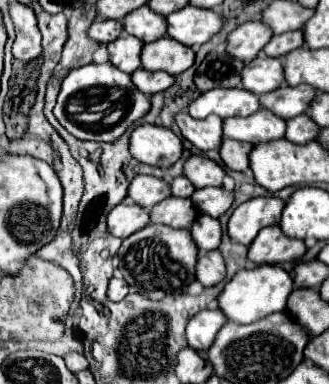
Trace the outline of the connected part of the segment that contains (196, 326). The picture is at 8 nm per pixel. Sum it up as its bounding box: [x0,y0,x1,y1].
[187,308,227,352]

